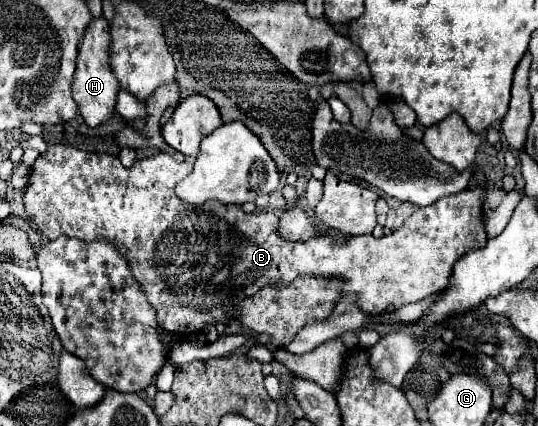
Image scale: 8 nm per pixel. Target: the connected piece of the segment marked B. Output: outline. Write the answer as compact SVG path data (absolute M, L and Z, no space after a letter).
M52 144L48 146L46 152L42 152L34 166L30 168L30 180L28 180L28 188L26 188L26 194L24 194L24 208L26 208L26 214L34 220L34 224L42 230L42 234L48 238L48 240L56 240L58 236L68 236L68 238L78 238L78 240L96 240L96 238L106 238L110 242L114 242L122 252L124 256L128 258L130 262L130 268L132 268L132 274L136 276L136 280L144 286L144 292L148 296L148 300L152 302L152 306L158 310L158 324L170 332L178 332L178 334L184 334L184 336L190 336L192 332L200 332L204 324L214 324L214 322L228 322L234 314L234 308L236 304L258 292L260 288L264 286L270 286L270 284L290 284L296 276L300 274L316 274L316 276L342 276L344 278L344 290L342 294L358 294L358 306L370 314L382 314L390 308L400 308L404 304L410 304L410 302L418 302L430 294L436 294L436 292L442 292L446 286L448 286L448 278L452 276L452 266L464 256L468 254L470 250L476 250L476 248L484 248L488 238L486 238L486 232L484 232L484 226L482 226L482 214L484 214L484 188L482 186L476 186L472 190L462 190L454 196L444 196L440 200L436 200L434 204L426 206L426 208L418 208L398 230L394 230L390 236L382 236L382 238L374 238L372 234L370 236L350 236L346 240L338 240L330 234L322 234L322 236L316 236L312 240L306 240L306 242L290 242L290 240L284 240L280 234L278 234L278 216L272 214L272 212L258 212L258 214L246 214L242 212L240 206L236 204L222 204L218 200L208 200L200 206L194 206L194 204L188 204L184 200L180 200L174 192L176 184L192 172L192 164L190 162L176 162L172 156L168 154L156 154L156 156L150 156L150 158L144 158L144 160L138 160L132 164L132 168L126 168L122 166L122 162L116 158L116 156L110 156L110 154L94 154L94 152L84 152L84 150L78 150L74 146L68 146L68 144Z

